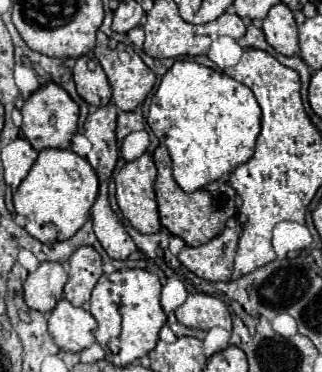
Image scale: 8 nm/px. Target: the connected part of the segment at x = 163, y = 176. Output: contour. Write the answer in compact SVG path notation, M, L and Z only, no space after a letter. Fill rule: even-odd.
M158 145L158 149L152 153L154 163L158 167L158 177L156 177L156 201L158 201L158 211L160 211L160 221L162 225L176 237L182 237L188 245L198 247L208 243L212 237L216 237L226 221L236 215L236 191L228 183L214 181L206 185L204 189L198 189L196 193L184 193L178 183L172 177L172 169L168 163L160 163L160 157L168 157L166 147Z

